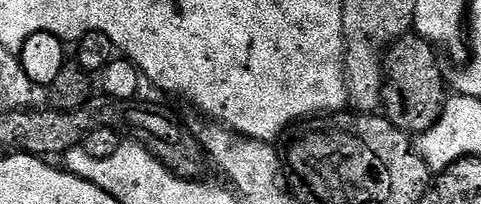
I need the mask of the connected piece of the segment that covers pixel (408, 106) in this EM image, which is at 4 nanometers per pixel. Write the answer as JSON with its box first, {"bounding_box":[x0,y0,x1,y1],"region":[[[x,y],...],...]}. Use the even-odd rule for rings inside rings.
{"bounding_box":[382,35,445,135],"region":[[[405,35],[384,52],[382,109],[393,125],[409,135],[426,132],[444,114],[445,70],[436,66],[437,50],[419,35]]]}

